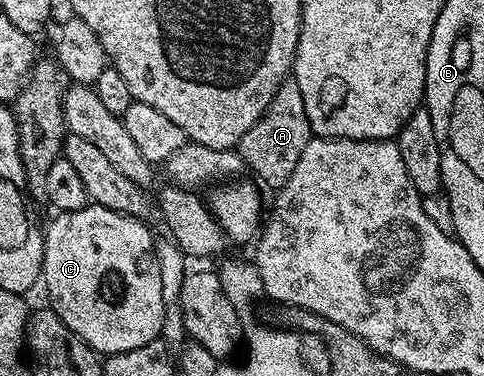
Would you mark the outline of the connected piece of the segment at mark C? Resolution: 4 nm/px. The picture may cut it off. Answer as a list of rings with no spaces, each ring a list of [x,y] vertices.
[[[89,203],[69,213],[57,212],[44,235],[44,268],[42,285],[48,288],[50,308],[77,333],[97,354],[111,355],[134,351],[157,340],[164,331],[162,275],[158,275],[158,259],[154,236],[139,216],[128,216],[116,210]]]

